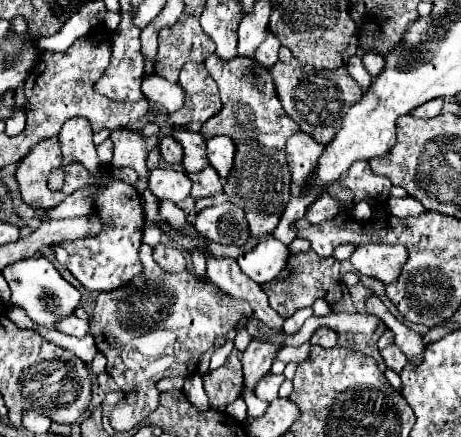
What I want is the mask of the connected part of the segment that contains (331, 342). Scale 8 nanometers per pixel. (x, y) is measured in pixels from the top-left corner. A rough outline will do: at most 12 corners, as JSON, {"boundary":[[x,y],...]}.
{"boundary":[[330,327],[316,329],[312,345],[336,347],[338,335]]}

